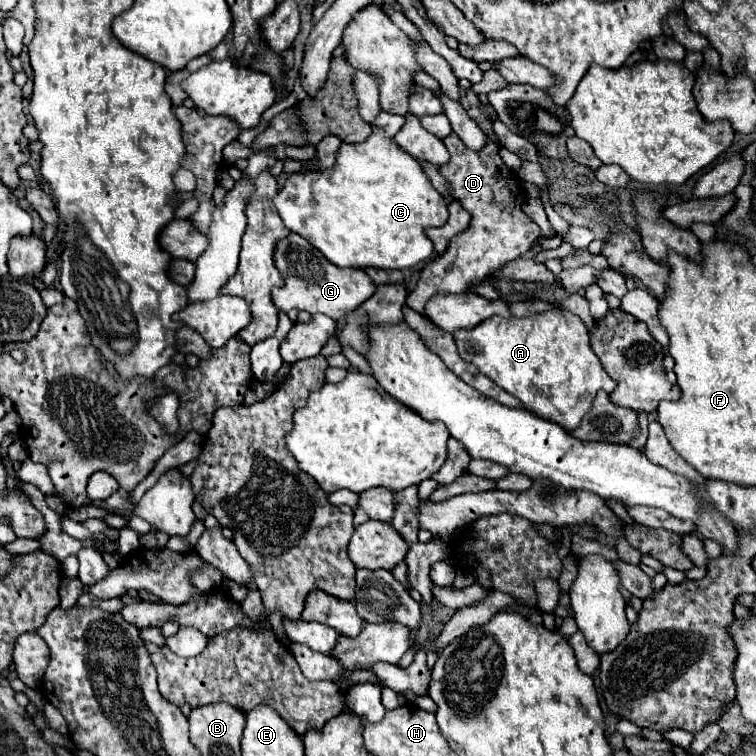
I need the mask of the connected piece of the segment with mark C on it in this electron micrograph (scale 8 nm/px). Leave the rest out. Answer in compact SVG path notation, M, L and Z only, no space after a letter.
M381 112L377 116L373 134L361 144L343 144L337 154L333 170L319 174L293 174L279 196L275 196L275 208L283 224L295 234L313 244L329 262L339 268L385 268L405 270L429 260L435 252L433 242L425 236L425 228L445 224L449 212L445 198L431 186L429 178L417 164L417 160L405 154L397 144L389 142L405 124L405 116Z

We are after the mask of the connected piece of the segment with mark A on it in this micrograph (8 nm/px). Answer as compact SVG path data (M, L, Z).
M549 310L541 314L533 314L529 318L489 318L481 322L473 330L459 330L453 334L459 356L471 364L475 364L489 380L493 380L497 386L501 386L505 392L513 394L521 400L521 404L535 412L537 416L551 420L565 430L573 432L579 428L583 416L589 414L589 408L593 404L593 398L599 390L613 392L617 386L613 378L607 376L607 372L601 368L601 362L597 360L595 352L589 344L589 332L579 316L567 312L567 310Z

